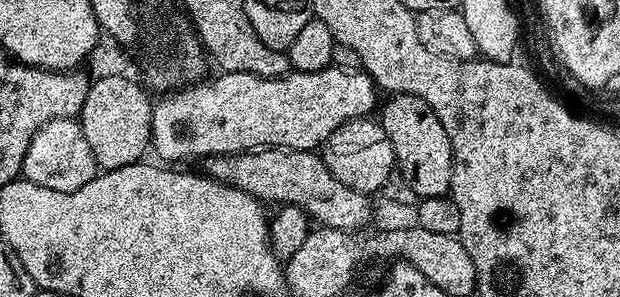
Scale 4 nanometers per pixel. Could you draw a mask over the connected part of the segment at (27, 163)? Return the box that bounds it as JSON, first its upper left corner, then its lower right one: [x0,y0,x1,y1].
[21,118,99,192]

